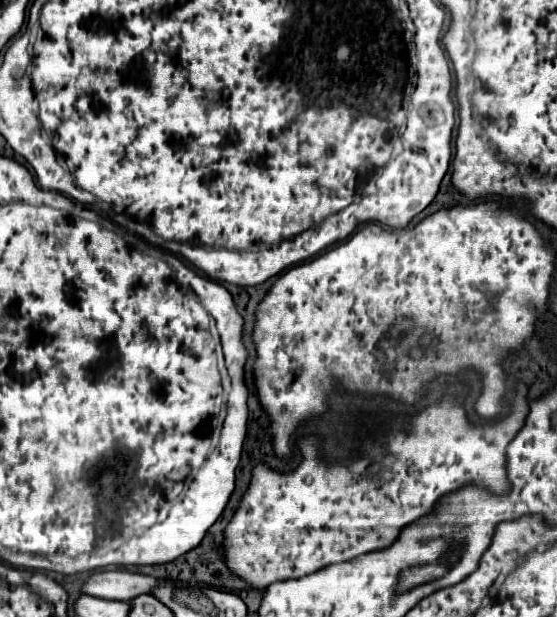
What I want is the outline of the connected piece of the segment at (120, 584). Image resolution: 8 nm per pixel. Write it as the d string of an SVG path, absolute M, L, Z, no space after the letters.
M96 571L84 581L82 593L100 599L130 601L136 595L150 593L156 581L154 577L130 571Z

